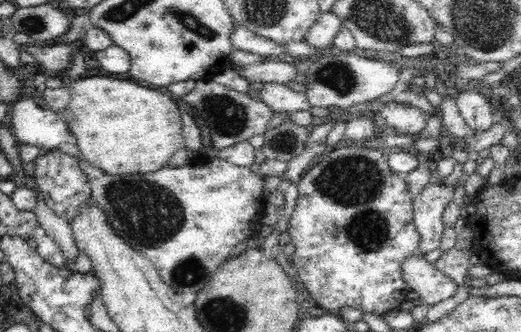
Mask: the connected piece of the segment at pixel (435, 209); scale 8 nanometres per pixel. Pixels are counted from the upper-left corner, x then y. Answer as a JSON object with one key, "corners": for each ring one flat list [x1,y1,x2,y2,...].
{"corners":[[429,182,421,193,414,197,413,222,417,226,417,232,421,234,418,255,424,256,439,248,445,229,442,216,447,205,454,201,453,190,453,186,439,186]]}

